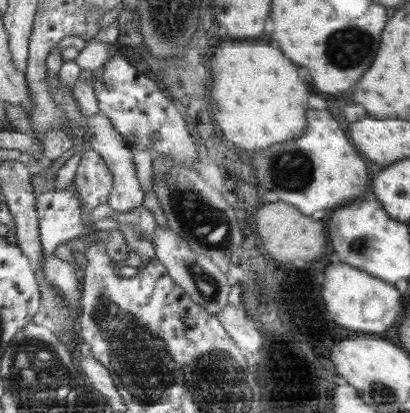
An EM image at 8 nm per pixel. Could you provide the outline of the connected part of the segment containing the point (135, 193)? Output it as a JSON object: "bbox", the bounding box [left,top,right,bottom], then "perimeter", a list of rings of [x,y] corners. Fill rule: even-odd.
{"bbox":[47,74,145,212],"perimeter":[[[58,74],[57,76],[47,76],[47,83],[50,90],[53,92],[53,99],[58,104],[62,104],[66,110],[66,116],[71,120],[75,120],[80,124],[82,130],[86,132],[86,136],[90,138],[90,146],[105,160],[110,172],[113,173],[113,190],[109,196],[108,207],[112,208],[116,212],[130,212],[135,208],[142,207],[144,202],[145,192],[140,187],[138,177],[136,177],[136,168],[134,167],[134,161],[132,161],[131,144],[125,140],[125,137],[121,135],[113,127],[112,121],[102,115],[83,116],[79,111],[77,101],[73,99],[73,91],[66,89],[66,87],[58,87]]]}

